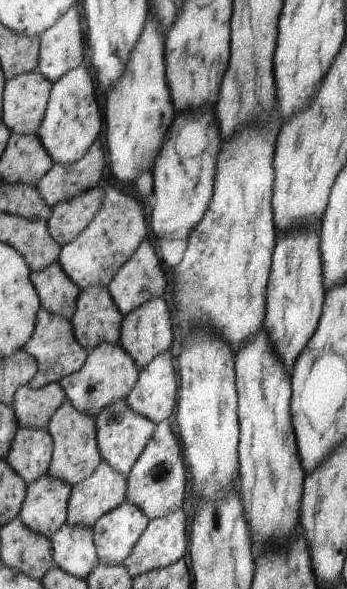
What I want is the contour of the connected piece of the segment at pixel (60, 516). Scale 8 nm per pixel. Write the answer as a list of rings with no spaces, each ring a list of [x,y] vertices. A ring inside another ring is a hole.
[[[51,474],[28,485],[20,517],[31,530],[52,540],[68,521],[73,487]]]

